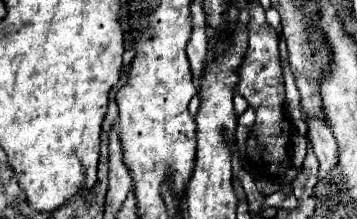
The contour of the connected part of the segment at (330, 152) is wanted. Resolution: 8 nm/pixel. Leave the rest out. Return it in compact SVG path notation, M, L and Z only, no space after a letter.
M304 116L304 122L308 126L308 140L310 146L314 150L314 154L318 156L320 162L320 172L318 178L326 178L328 172L336 166L336 140L332 138L330 128L324 124L322 118L314 118L314 116Z

